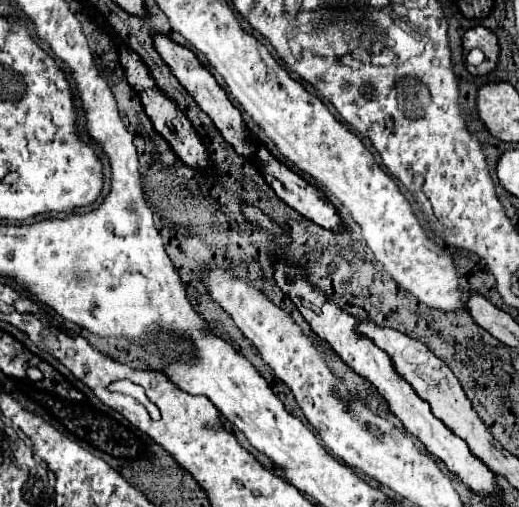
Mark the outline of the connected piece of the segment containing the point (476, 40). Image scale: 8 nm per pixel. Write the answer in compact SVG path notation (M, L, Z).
M476 25L472 29L468 29L464 35L462 35L462 47L464 47L464 53L468 53L470 49L478 47L484 51L486 59L482 61L482 65L466 65L466 69L472 73L472 75L486 75L490 73L494 67L496 67L496 59L498 59L498 53L500 53L500 47L498 47L498 39L496 35L482 27L482 25Z

